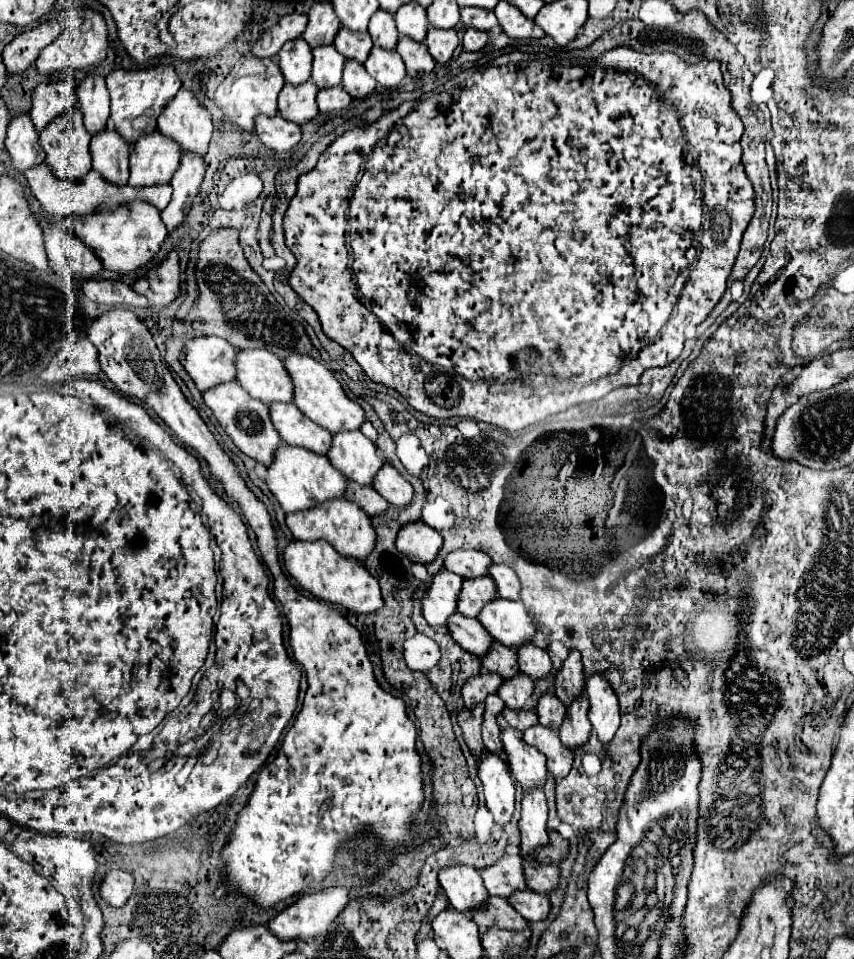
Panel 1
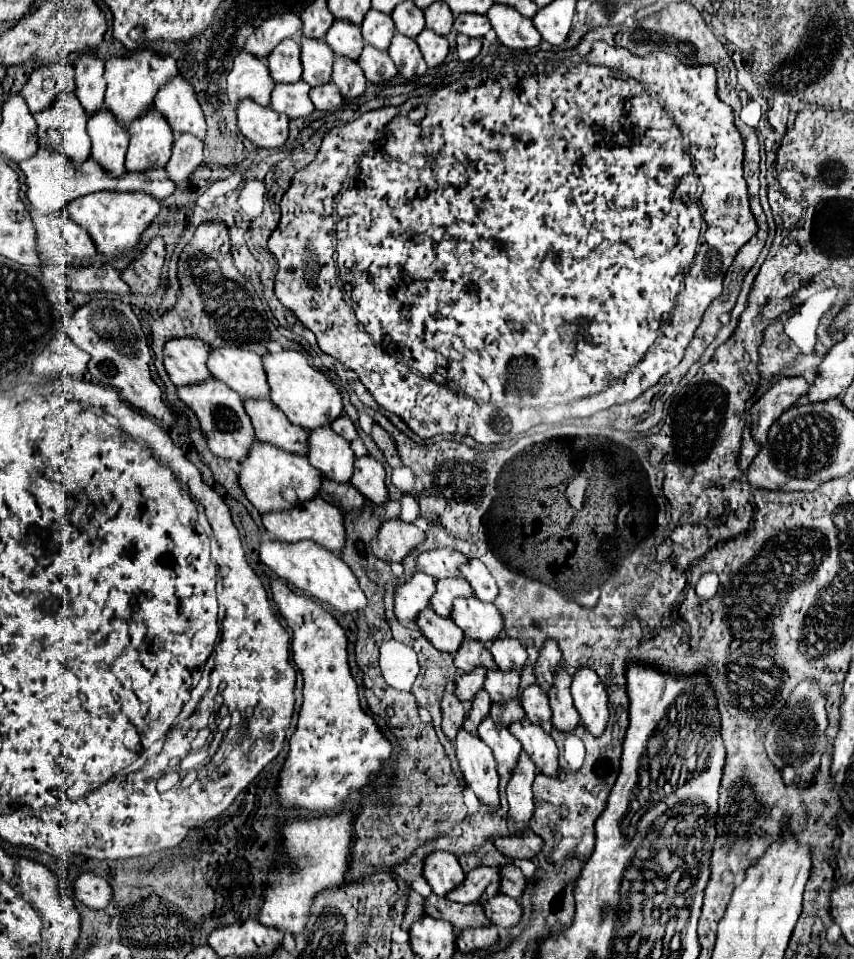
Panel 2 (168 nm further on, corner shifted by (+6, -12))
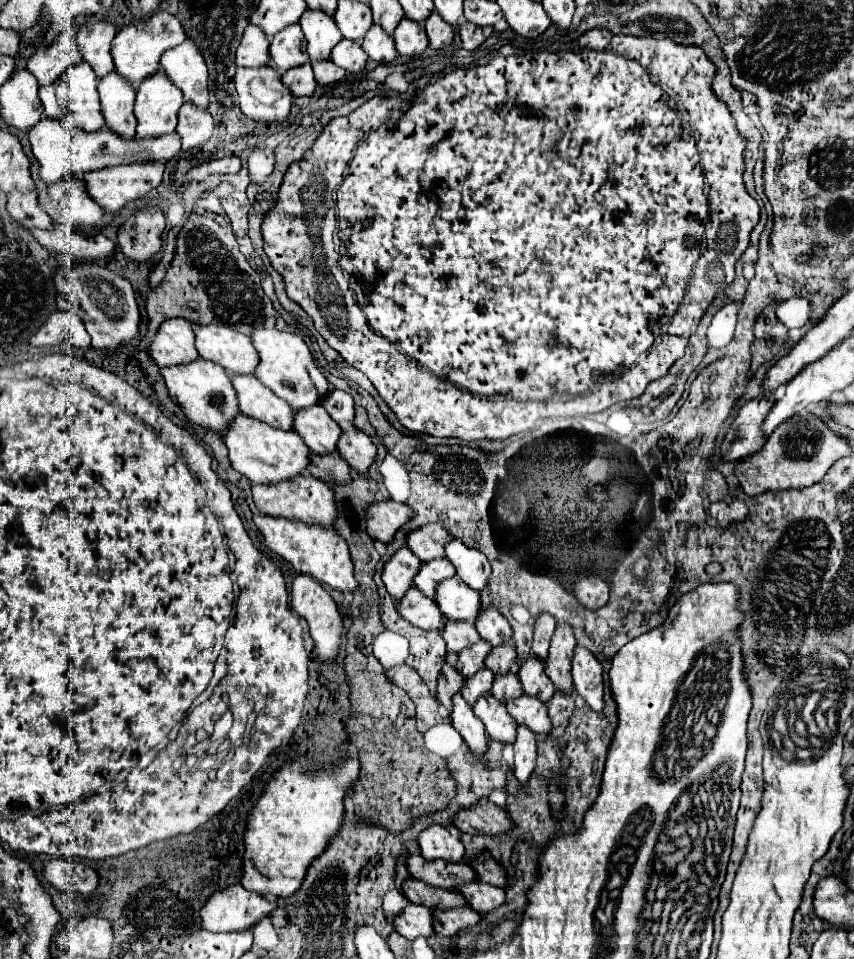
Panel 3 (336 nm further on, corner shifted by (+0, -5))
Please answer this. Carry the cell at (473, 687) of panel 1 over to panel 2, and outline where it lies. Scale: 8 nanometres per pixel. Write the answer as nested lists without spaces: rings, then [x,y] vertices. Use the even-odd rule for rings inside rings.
[[[475,667],[475,671],[469,671],[469,673],[459,675],[459,679],[455,681],[455,695],[459,699],[463,699],[463,701],[465,699],[471,701],[475,697],[475,693],[479,689],[483,689],[485,673],[487,673],[487,667]]]

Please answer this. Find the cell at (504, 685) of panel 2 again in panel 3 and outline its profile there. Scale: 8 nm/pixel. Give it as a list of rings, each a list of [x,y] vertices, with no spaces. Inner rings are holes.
[[[503,644],[501,648],[493,648],[491,654],[485,658],[485,666],[493,672],[493,674],[509,674],[511,666],[517,662],[517,652],[513,644]]]

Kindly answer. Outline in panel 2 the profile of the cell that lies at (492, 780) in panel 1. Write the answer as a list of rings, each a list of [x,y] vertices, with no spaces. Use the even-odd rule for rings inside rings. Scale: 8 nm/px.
[[[459,729],[455,737],[455,749],[465,783],[473,789],[473,793],[479,799],[483,799],[491,807],[497,807],[499,775],[491,751],[485,747],[485,743],[479,737],[469,735],[465,729]]]

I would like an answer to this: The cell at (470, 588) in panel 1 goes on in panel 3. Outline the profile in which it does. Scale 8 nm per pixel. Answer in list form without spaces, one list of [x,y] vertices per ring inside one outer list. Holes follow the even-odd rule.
[[[433,560],[431,564],[423,564],[421,572],[417,574],[415,586],[429,598],[435,596],[439,582],[453,578],[457,572],[449,560]]]

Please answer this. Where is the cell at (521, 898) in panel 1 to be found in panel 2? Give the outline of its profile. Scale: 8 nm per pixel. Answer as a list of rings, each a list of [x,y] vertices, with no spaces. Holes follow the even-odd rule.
[[[503,893],[495,895],[495,899],[487,899],[487,903],[483,903],[481,907],[493,925],[505,927],[505,929],[517,925],[521,919],[521,913],[523,913],[521,907],[515,903],[515,899],[507,897]]]

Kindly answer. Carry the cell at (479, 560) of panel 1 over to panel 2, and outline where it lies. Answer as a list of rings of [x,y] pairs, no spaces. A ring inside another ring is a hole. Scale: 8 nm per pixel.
[[[451,547],[431,549],[417,555],[417,569],[431,575],[433,579],[447,579],[459,575],[459,565],[465,563],[467,557]]]

